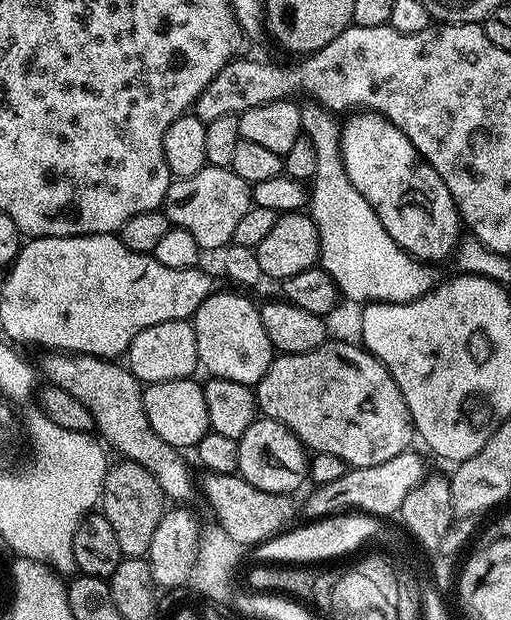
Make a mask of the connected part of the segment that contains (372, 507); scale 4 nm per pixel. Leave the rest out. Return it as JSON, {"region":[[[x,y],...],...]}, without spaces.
{"region":[[[414,452],[401,453],[388,459],[388,463],[380,463],[376,467],[347,468],[346,473],[340,475],[340,479],[317,486],[308,501],[309,516],[317,519],[347,511],[371,513],[379,519],[390,517],[393,513],[395,516],[401,510],[404,499],[408,499],[408,491],[415,489],[428,476],[425,459]]]}

